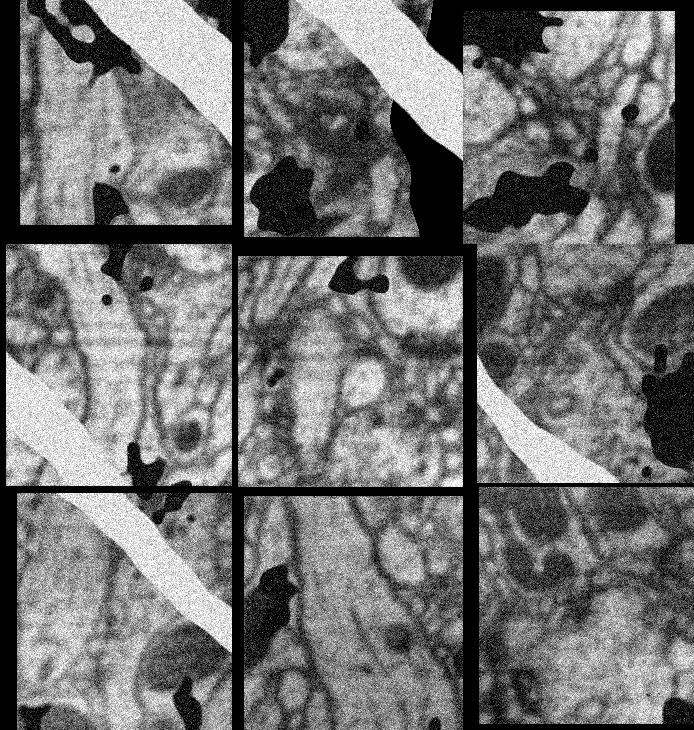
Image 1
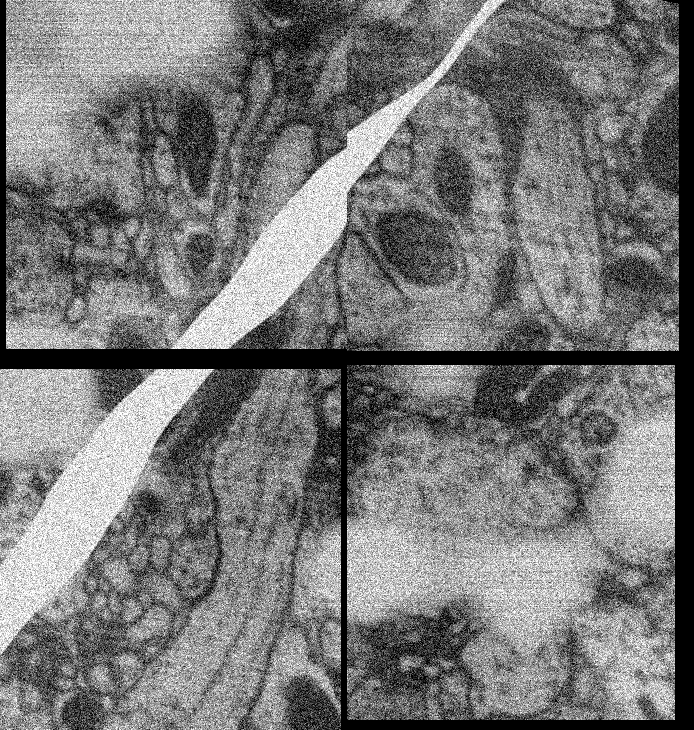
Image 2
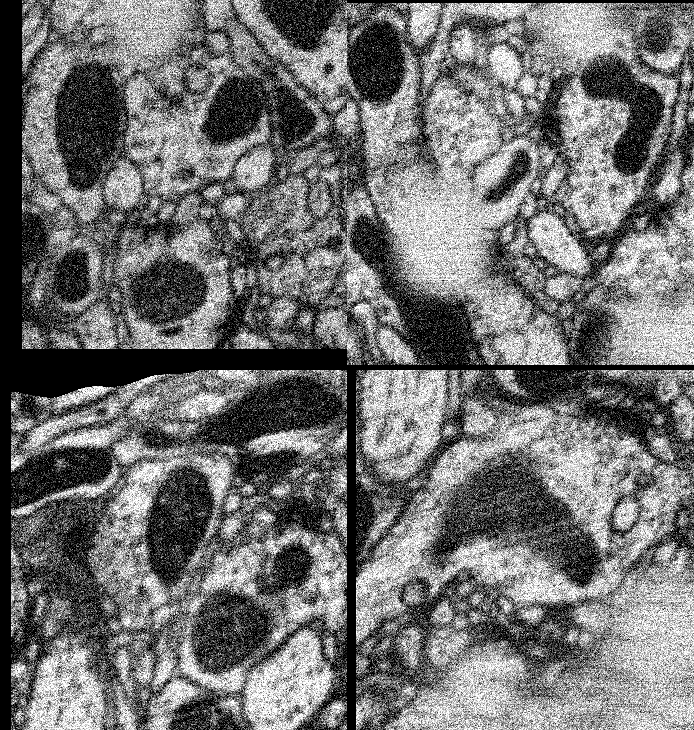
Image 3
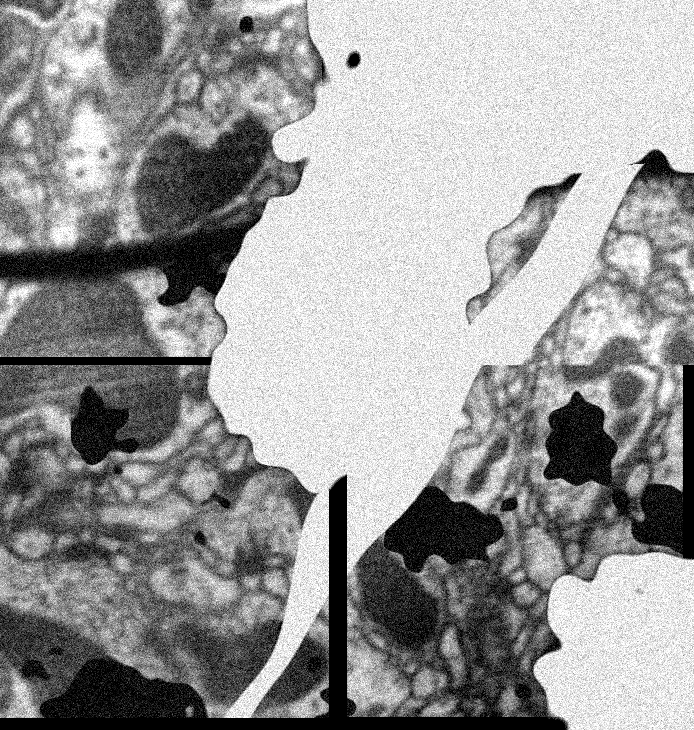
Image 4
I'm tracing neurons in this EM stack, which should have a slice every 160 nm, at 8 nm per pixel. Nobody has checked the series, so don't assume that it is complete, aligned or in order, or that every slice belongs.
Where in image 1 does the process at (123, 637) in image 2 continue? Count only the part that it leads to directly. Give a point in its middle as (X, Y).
(400, 559)

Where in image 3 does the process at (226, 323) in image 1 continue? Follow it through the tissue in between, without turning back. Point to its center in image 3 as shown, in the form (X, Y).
(121, 188)

